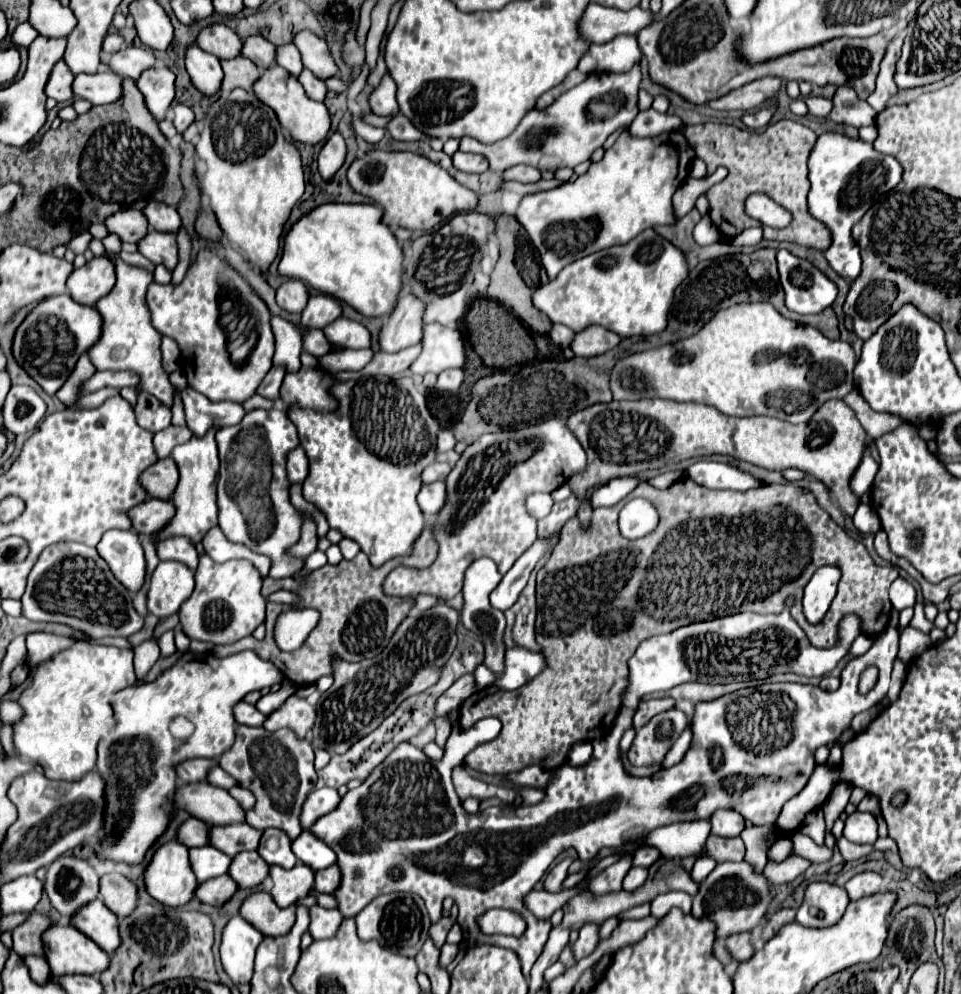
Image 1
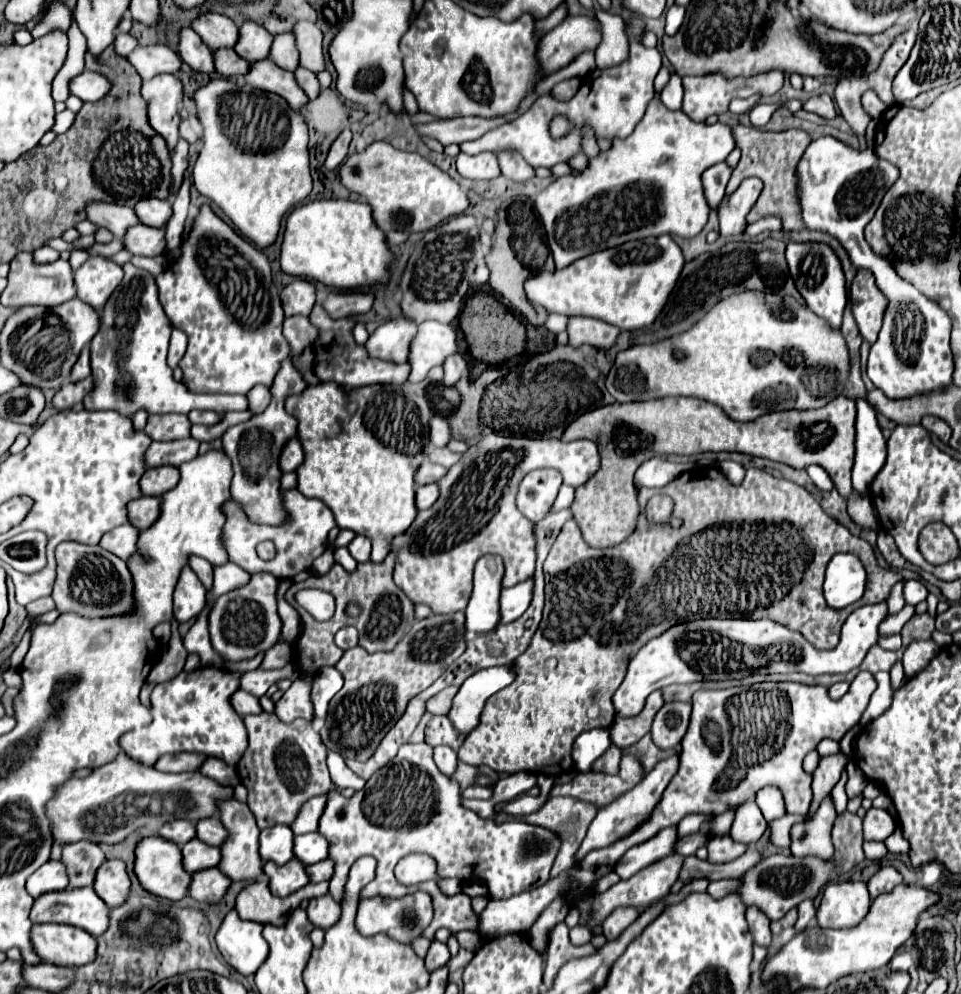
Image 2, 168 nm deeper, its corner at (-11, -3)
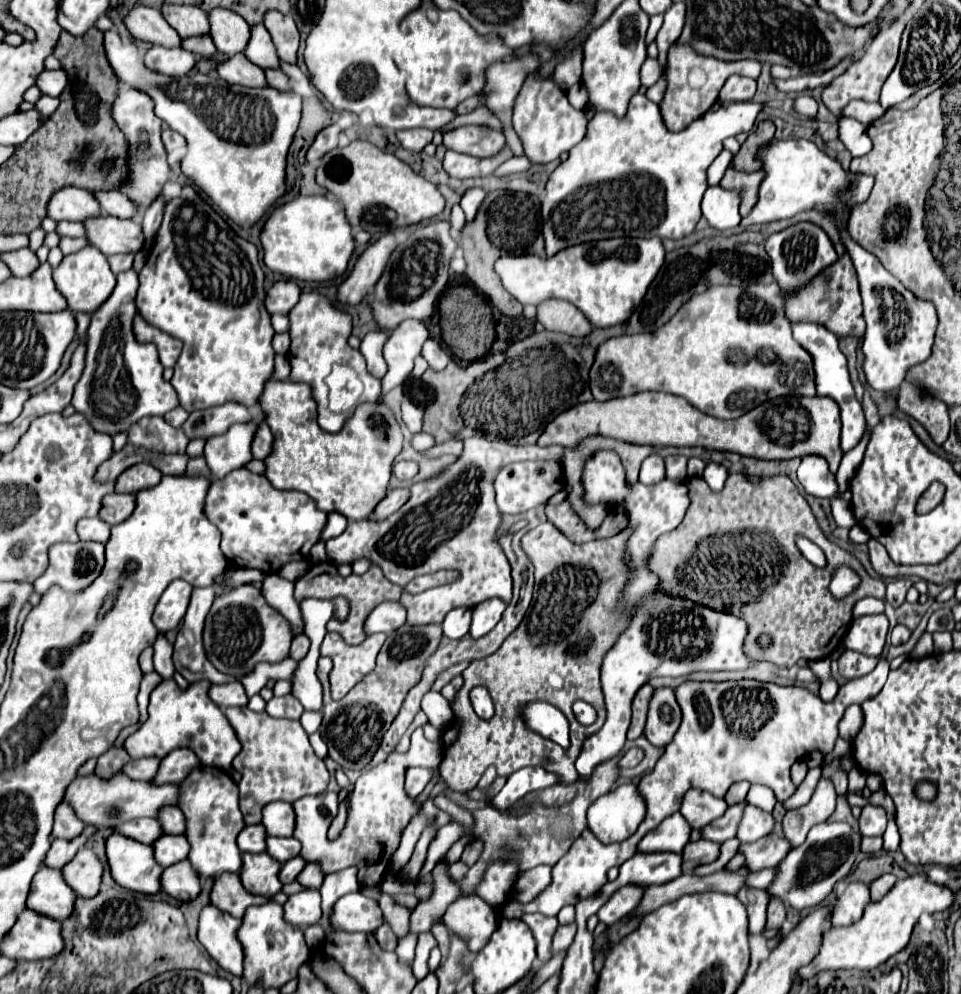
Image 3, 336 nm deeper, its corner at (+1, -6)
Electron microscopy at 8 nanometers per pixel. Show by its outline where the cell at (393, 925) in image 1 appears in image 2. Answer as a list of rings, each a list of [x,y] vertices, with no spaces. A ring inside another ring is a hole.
[[[416,891],[412,895],[406,895],[402,899],[384,899],[384,897],[372,897],[372,899],[360,899],[358,913],[356,913],[356,929],[362,935],[374,935],[374,933],[388,933],[392,939],[400,943],[410,943],[414,937],[422,933],[424,927],[432,921],[432,899],[428,893]]]

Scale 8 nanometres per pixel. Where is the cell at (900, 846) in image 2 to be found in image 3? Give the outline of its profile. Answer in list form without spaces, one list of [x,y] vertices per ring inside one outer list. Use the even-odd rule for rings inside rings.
[[[894,818],[888,820],[888,828],[886,828],[886,832],[884,832],[882,838],[884,838],[884,850],[886,850],[886,852],[894,852],[894,850],[899,849],[900,834],[898,828],[896,828]]]

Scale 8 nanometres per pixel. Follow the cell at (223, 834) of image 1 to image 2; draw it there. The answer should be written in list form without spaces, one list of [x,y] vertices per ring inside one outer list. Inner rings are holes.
[[[210,817],[210,819],[200,819],[200,821],[196,823],[196,837],[198,837],[200,841],[208,843],[208,845],[220,847],[220,845],[226,841],[228,833],[226,833],[226,829],[222,827],[222,823],[220,823],[218,817]]]

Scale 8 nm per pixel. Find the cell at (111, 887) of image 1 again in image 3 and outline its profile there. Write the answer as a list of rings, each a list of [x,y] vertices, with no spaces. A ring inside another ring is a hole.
[[[80,850],[72,862],[62,868],[66,884],[82,898],[94,898],[100,892],[102,862],[92,850]]]

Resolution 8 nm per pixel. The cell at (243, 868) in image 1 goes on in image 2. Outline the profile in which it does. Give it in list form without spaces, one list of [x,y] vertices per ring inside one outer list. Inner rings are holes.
[[[232,795],[230,799],[226,801],[218,801],[218,817],[224,825],[224,829],[228,831],[228,839],[226,843],[222,843],[222,863],[218,863],[218,869],[228,875],[232,881],[254,881],[262,875],[262,867],[264,867],[264,861],[260,859],[260,853],[258,853],[258,835],[260,835],[260,829],[256,825],[256,819],[254,819],[254,813],[250,811],[250,807],[242,801],[236,799],[236,795]]]

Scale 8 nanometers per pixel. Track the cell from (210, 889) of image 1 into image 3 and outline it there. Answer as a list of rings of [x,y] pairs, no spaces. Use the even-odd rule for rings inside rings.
[[[188,860],[178,862],[162,872],[162,890],[176,900],[194,900],[202,890],[200,876]]]

